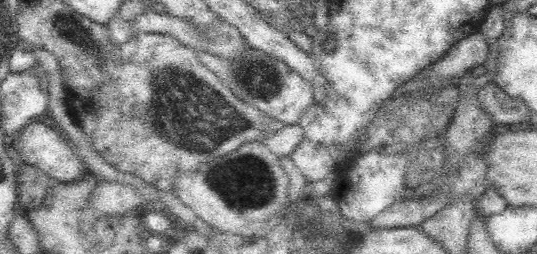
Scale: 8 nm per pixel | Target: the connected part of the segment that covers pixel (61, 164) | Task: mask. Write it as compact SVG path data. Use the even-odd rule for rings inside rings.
M32 120L28 126L24 126L16 134L16 146L20 150L20 162L26 166L34 166L36 170L46 172L54 182L72 182L76 178L82 178L86 166L80 156L74 154L74 150L68 146L68 142L62 140L62 132L58 128L50 128L42 124L42 120Z

